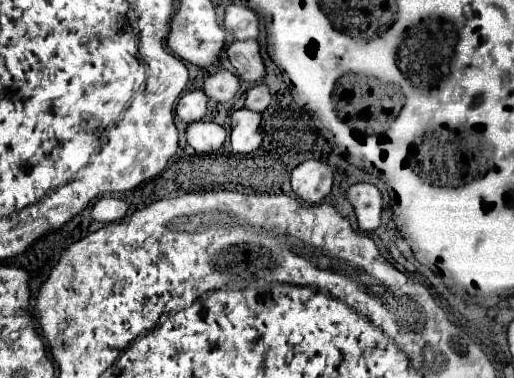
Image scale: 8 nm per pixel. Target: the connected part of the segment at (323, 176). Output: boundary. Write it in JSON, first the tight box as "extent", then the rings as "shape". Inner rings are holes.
{"extent":[291,160,333,204],"shape":[[[307,160],[301,162],[291,174],[293,192],[307,204],[321,202],[333,184],[333,170],[325,162]]]}

